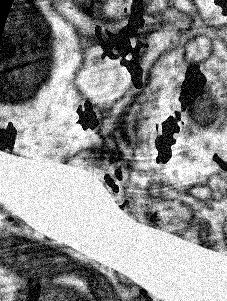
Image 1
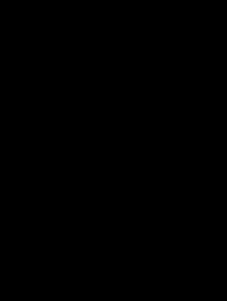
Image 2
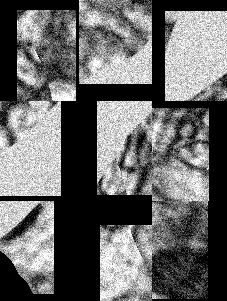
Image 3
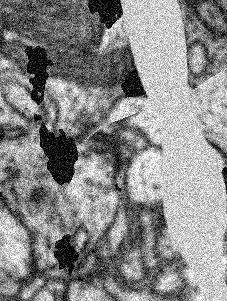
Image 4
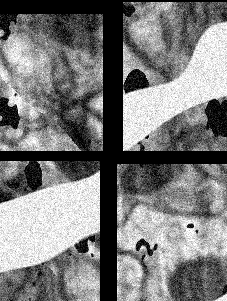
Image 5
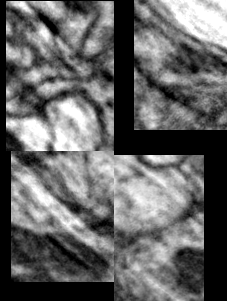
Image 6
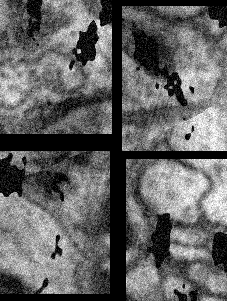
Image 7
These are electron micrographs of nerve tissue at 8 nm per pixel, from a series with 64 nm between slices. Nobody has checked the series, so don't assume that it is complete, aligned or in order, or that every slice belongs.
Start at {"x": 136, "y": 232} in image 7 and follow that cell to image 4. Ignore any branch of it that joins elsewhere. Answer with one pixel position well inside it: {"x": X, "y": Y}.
{"x": 131, "y": 266}

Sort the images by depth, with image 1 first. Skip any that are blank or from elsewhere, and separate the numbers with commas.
1, 4, 5, 3, 6, 7

